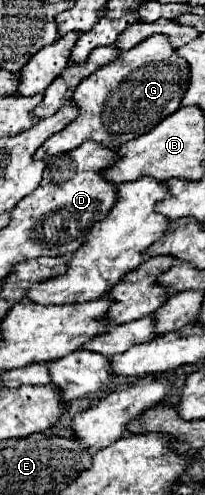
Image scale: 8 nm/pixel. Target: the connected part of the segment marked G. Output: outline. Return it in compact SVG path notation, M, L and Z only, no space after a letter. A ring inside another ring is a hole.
M153 35L133 49L123 51L117 61L103 65L91 77L81 81L71 97L71 103L79 109L77 119L73 119L63 131L49 137L45 145L35 151L35 159L67 153L85 141L117 149L119 145L151 131L167 115L175 113L187 83L189 67L185 65L185 59L175 53L165 35Z

